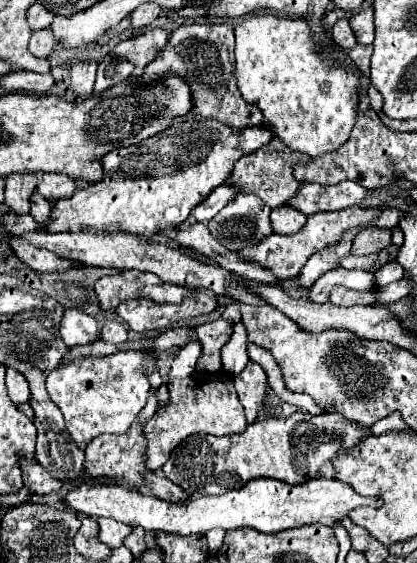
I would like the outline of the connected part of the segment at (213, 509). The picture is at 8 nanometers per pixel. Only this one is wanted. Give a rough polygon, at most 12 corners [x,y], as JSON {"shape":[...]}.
{"shape":[[253,479],[187,505],[81,485],[65,501],[145,531],[335,525],[381,507],[349,483]]}

